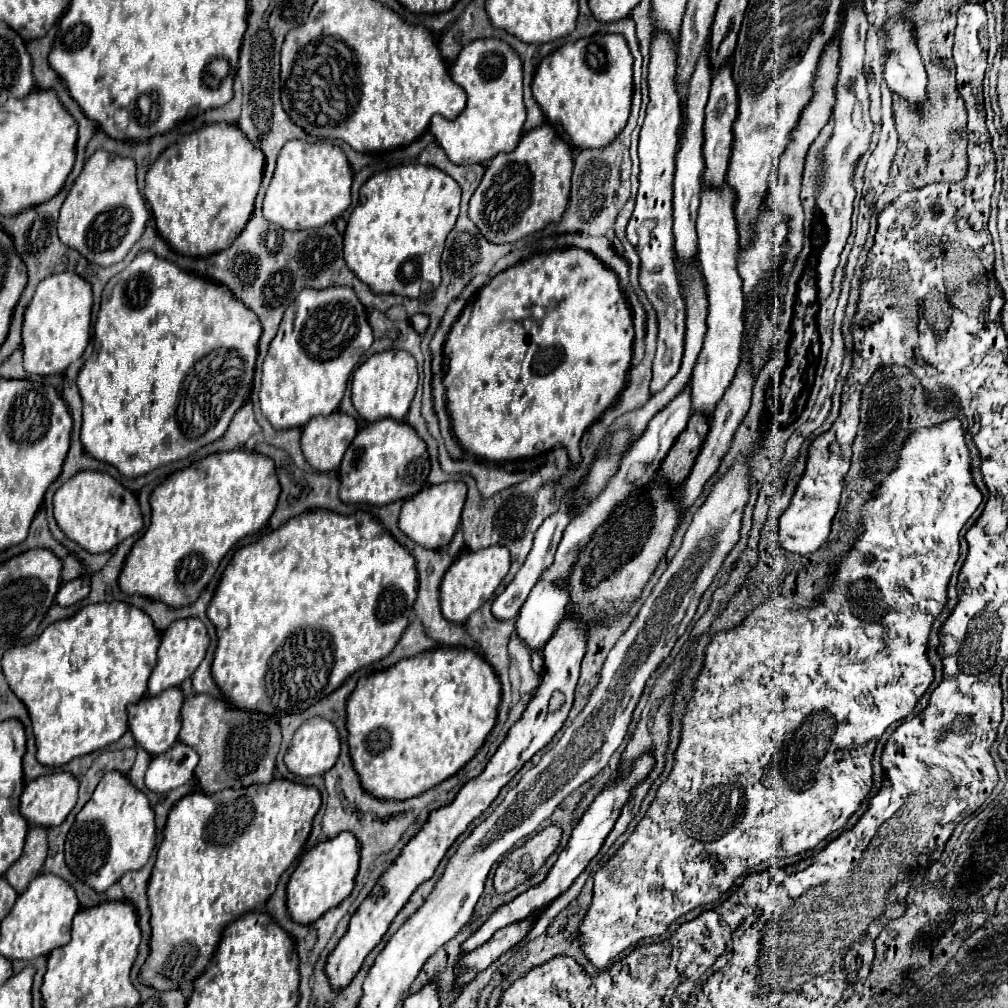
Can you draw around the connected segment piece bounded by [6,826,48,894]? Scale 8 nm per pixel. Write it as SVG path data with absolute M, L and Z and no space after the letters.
M32 826L28 830L28 840L20 860L6 872L6 880L22 894L36 874L42 872L48 854L48 830L42 826Z

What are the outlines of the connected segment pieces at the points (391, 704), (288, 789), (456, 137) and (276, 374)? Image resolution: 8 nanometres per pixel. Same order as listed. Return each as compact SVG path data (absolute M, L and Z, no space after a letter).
M436 648L358 680L348 698L348 746L364 790L382 800L408 800L454 776L482 748L496 724L500 680L494 668L474 650Z
M276 778L270 784L252 784L240 790L222 790L216 794L190 792L174 804L168 814L162 844L156 852L152 884L148 884L148 902L152 912L152 940L148 964L140 978L156 990L170 990L182 982L194 982L208 966L220 942L222 930L238 916L258 910L274 894L280 876L300 856L316 812L320 810L320 792L312 786Z
M496 38L474 40L462 48L456 64L450 68L450 76L456 84L466 88L468 104L454 120L434 116L430 122L430 130L446 156L454 164L466 166L486 162L500 152L514 150L526 122L526 106L522 100L522 60L516 50Z
M332 286L326 290L304 288L296 300L286 308L282 324L276 338L270 342L268 356L262 366L262 390L260 406L268 422L282 428L302 428L314 416L328 416L338 410L340 400L346 392L348 378L362 358L362 354L372 346L372 328L368 324L366 308L360 304L358 296L348 286Z

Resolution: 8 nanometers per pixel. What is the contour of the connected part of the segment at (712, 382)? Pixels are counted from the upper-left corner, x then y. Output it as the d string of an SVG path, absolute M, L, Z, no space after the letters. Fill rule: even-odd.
M724 182L720 188L702 184L700 206L696 218L698 234L698 260L706 280L708 292L708 332L702 354L692 372L690 382L690 414L712 418L726 388L732 384L740 366L742 342L744 342L744 296L740 292L740 278L736 276L736 252L738 252L738 224L734 214L734 188Z

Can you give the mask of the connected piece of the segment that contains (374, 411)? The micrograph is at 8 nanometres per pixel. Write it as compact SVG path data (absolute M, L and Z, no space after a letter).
M386 350L370 356L352 376L352 404L366 422L382 418L404 420L418 386L416 360L406 350Z

